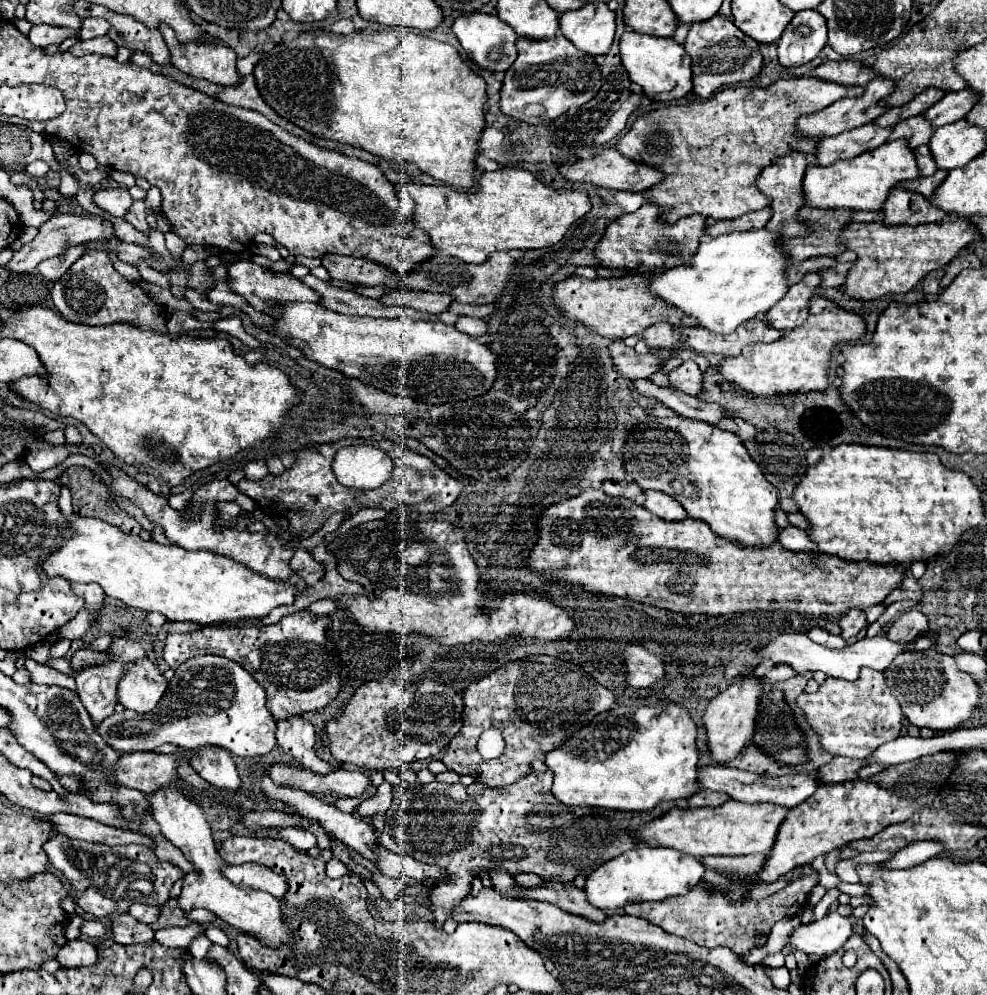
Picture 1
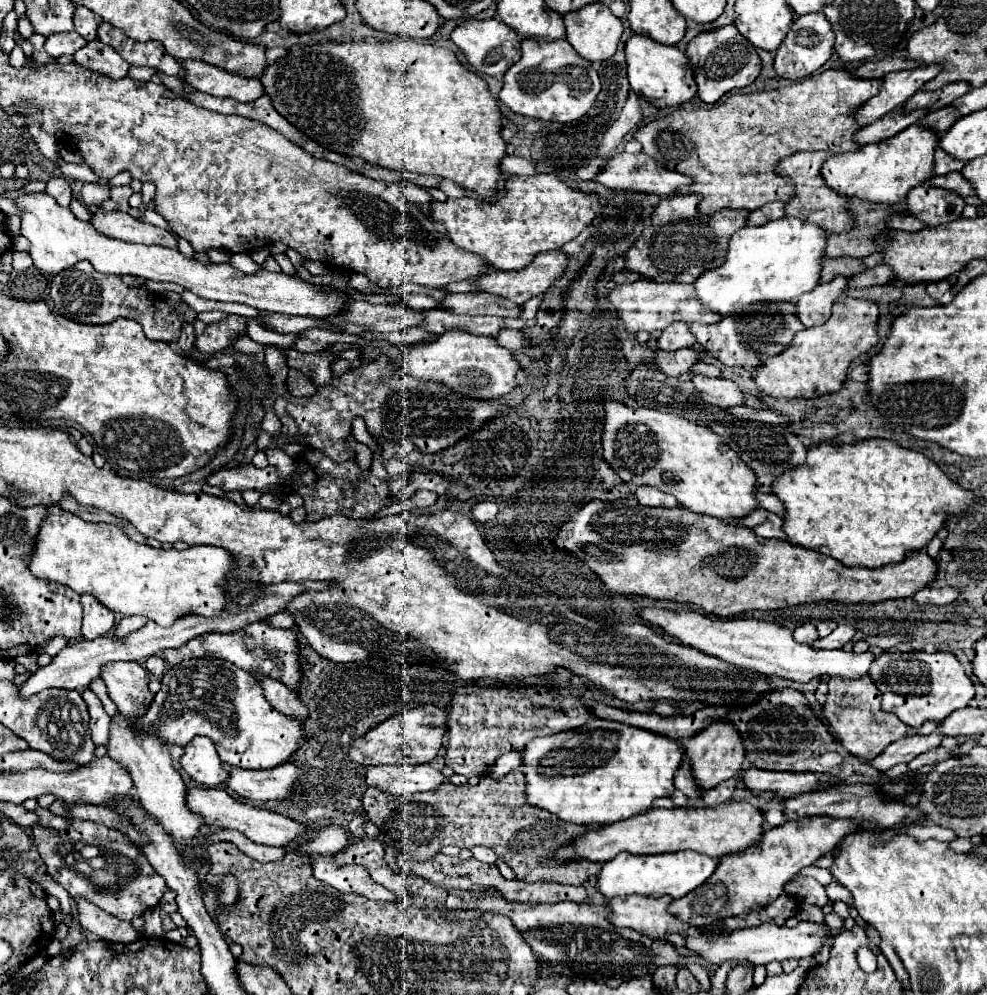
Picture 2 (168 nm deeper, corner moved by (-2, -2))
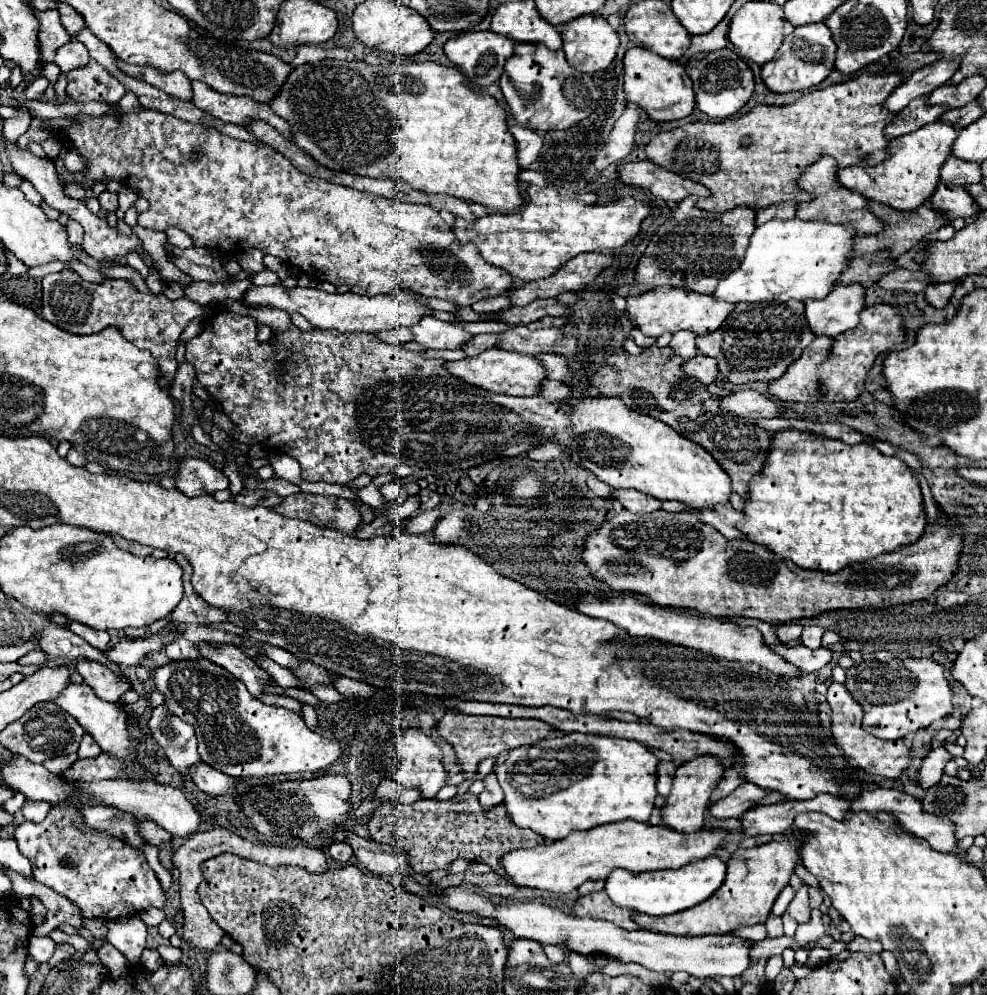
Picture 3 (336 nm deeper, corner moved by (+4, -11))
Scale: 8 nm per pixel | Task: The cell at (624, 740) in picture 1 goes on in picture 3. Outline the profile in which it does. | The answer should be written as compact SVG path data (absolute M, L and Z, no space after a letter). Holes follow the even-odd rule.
M565 733L559 737L549 737L531 747L513 749L495 767L495 773L505 791L507 813L511 815L515 825L533 829L549 841L559 841L573 831L587 831L613 821L649 821L657 797L657 765L659 759L637 741L585 733Z

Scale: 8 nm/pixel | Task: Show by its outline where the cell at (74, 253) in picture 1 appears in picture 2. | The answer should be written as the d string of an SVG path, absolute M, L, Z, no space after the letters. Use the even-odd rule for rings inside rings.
M47 192L35 194L19 194L15 198L17 208L21 210L21 236L29 240L29 256L33 264L49 274L57 274L73 264L87 260L93 264L97 272L103 274L133 274L143 280L155 282L175 282L183 288L195 292L207 300L219 302L239 302L249 304L257 310L279 312L289 316L315 316L327 318L343 314L347 308L347 298L337 292L329 292L325 288L317 288L299 276L287 276L267 270L257 270L255 274L243 274L229 264L201 264L195 258L185 258L179 250L171 250L165 246L143 246L125 240L117 240L105 236L93 228L91 222L79 220L69 208L59 206Z

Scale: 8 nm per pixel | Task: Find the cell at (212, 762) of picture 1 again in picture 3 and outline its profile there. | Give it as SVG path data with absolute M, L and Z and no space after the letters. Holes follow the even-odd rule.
M167 705L153 709L149 719L149 729L153 739L163 747L169 763L181 773L189 775L189 769L201 761L197 753L197 737L189 723L171 715Z

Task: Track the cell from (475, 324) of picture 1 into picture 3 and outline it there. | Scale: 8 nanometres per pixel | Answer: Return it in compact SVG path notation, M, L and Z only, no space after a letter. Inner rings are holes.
M541 353L537 355L537 359L541 361L541 365L547 371L547 379L557 379L557 381L565 381L567 377L571 377L571 371L567 369L567 359L555 353Z

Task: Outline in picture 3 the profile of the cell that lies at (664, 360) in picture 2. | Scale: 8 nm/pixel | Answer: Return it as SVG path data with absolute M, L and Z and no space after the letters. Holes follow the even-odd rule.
M695 355L691 359L685 359L681 369L689 375L695 377L697 381L701 381L703 385L711 385L717 381L719 369L717 369L717 361L713 357L705 357L705 355Z

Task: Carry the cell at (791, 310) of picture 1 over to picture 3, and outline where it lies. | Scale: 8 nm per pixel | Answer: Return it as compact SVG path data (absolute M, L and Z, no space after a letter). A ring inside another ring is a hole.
M835 285L825 299L805 303L805 317L813 335L837 337L859 325L865 289L861 285Z

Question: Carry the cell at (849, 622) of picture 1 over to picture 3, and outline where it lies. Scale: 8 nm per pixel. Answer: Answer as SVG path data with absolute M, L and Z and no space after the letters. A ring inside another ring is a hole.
M771 645L771 649L775 649L781 657L787 657L787 661L791 661L793 665L799 665L799 669L803 669L805 673L811 671L819 671L821 667L825 667L831 661L831 651L827 647L819 647L819 649L809 649L805 645Z

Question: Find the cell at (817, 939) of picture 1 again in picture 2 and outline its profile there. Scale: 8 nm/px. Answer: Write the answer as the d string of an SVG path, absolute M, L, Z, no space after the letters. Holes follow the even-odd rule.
M799 922L793 928L787 926L777 926L777 924L759 924L751 928L737 928L731 934L701 934L701 936L685 936L685 946L687 950L695 952L701 956L709 966L719 966L723 962L751 962L755 966L759 964L769 964L773 960L787 960L787 958L805 958L813 956L819 948L821 942L827 938L829 928L825 924L815 924L815 922Z

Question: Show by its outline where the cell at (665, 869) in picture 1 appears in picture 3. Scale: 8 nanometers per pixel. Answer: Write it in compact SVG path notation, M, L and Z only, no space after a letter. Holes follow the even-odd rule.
M713 855L679 869L645 871L645 873L613 869L605 879L605 891L611 897L611 901L619 907L647 913L647 915L669 915L705 901L709 895L713 895L721 887L723 879L725 879L725 861Z

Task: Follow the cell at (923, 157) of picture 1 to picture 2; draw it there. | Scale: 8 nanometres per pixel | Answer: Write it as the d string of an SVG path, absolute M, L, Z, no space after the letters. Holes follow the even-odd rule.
M941 148L935 150L935 174L937 176L945 176L949 172L961 172L963 166L965 166L965 162L953 160L945 150L941 150Z

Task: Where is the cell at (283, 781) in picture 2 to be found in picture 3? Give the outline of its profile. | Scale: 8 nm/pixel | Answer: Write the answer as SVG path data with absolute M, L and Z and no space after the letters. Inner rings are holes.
M199 763L195 765L195 769L191 769L191 779L195 781L195 785L211 795L211 797L219 797L219 795L225 795L229 791L233 791L237 785L241 785L239 779L233 779L217 769L213 769L211 765L207 763Z

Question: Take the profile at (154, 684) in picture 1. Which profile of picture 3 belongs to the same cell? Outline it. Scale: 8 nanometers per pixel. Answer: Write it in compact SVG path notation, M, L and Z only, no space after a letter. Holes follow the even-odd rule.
M79 661L77 671L85 679L85 683L95 691L95 695L103 701L117 703L131 689L129 679L115 675L109 667L97 661Z

